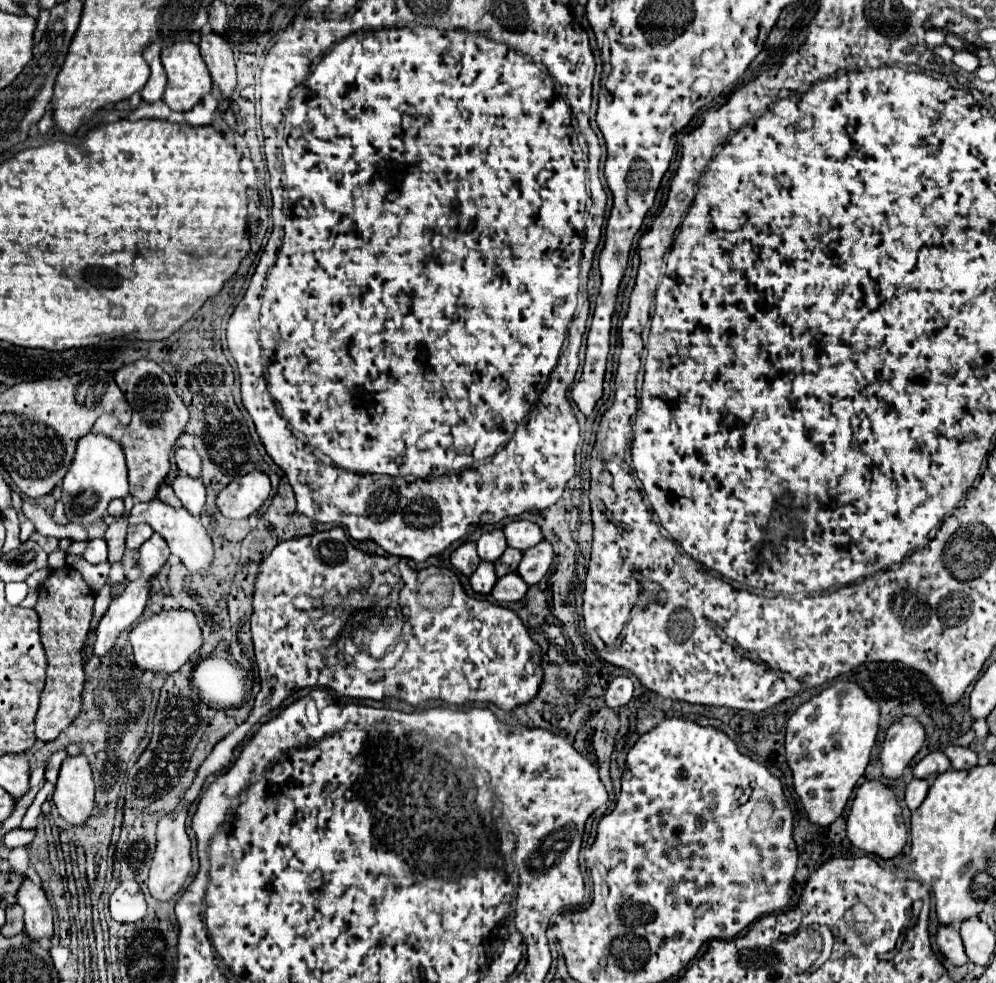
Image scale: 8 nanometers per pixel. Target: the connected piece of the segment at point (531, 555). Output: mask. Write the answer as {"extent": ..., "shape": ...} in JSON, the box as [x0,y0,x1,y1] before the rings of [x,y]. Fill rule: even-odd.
{"extent":[517,540,553,586],"shape":[[[541,540],[539,544],[523,552],[523,560],[517,572],[529,586],[533,586],[547,574],[551,560],[553,560],[553,546],[547,540]]]}

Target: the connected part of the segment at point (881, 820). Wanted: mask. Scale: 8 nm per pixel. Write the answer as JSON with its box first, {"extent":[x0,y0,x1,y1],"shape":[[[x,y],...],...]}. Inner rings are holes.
{"extent":[847,780,907,858],"shape":[[[867,780],[859,786],[847,818],[847,838],[853,846],[881,858],[893,858],[901,852],[907,840],[907,828],[895,790],[889,784],[885,784],[883,780]]]}

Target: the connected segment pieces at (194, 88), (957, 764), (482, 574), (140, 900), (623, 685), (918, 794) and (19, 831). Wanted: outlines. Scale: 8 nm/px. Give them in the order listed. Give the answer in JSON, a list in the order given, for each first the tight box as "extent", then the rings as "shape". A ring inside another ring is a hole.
[{"extent":[161,42,213,112],"shape":[[[177,42],[169,48],[163,48],[161,50],[161,62],[163,62],[163,68],[167,72],[167,90],[163,94],[163,102],[175,110],[175,112],[187,112],[191,110],[197,102],[201,102],[201,98],[205,94],[211,92],[213,84],[211,84],[211,76],[207,72],[207,66],[199,54],[199,46],[193,44],[193,42]]]},{"extent":[945,746,977,770],"shape":[[[949,746],[945,750],[945,754],[951,760],[953,770],[967,770],[967,768],[977,766],[977,754],[971,748],[965,748],[965,746]]]},{"extent":[469,562,497,594],"shape":[[[481,562],[479,568],[475,570],[475,574],[473,574],[469,580],[471,580],[471,586],[473,586],[475,592],[479,592],[479,594],[489,594],[491,588],[493,588],[493,584],[497,582],[493,564]]]},{"extent":[109,880,147,922],"shape":[[[125,880],[111,894],[109,908],[111,908],[113,920],[137,922],[145,916],[145,910],[147,910],[145,892],[139,888],[139,884],[135,880]]]},{"extent":[605,676,633,708],"shape":[[[617,676],[605,690],[605,702],[609,708],[625,706],[633,696],[633,682],[627,676]]]},{"extent":[905,778,929,810],"shape":[[[913,778],[909,784],[907,784],[907,790],[905,790],[905,802],[911,810],[919,808],[921,802],[925,800],[927,796],[927,790],[929,790],[929,782],[927,780],[919,780],[919,778]]]},{"extent":[3,828,37,848],"shape":[[[15,828],[15,830],[9,830],[5,836],[3,836],[3,844],[7,848],[17,848],[17,846],[27,846],[31,844],[31,840],[35,838],[37,830],[31,828],[31,830],[25,830],[25,828]]]}]

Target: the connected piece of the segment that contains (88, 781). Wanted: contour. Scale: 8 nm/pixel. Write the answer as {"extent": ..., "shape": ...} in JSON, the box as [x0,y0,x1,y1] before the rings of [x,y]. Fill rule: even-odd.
{"extent":[53,754,95,826],"shape":[[[83,754],[67,756],[61,764],[53,804],[61,818],[73,826],[83,826],[89,820],[95,806],[95,782]]]}

